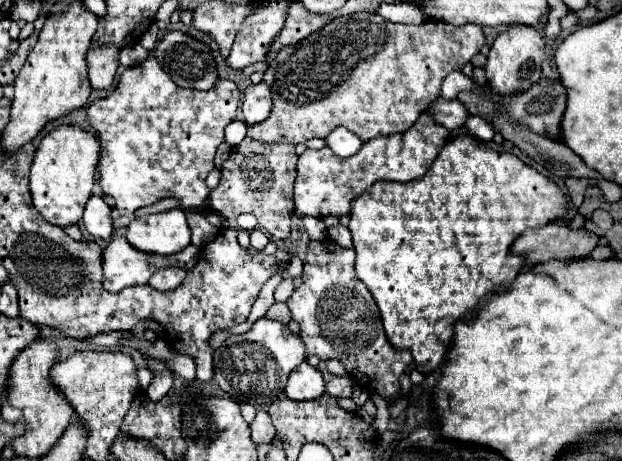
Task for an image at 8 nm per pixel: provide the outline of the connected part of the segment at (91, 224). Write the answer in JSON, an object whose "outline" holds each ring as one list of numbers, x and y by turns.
{"outline":[[92,196,88,200,82,222,96,240,110,240,114,232,114,220,110,216,110,206,102,200,102,196]]}

